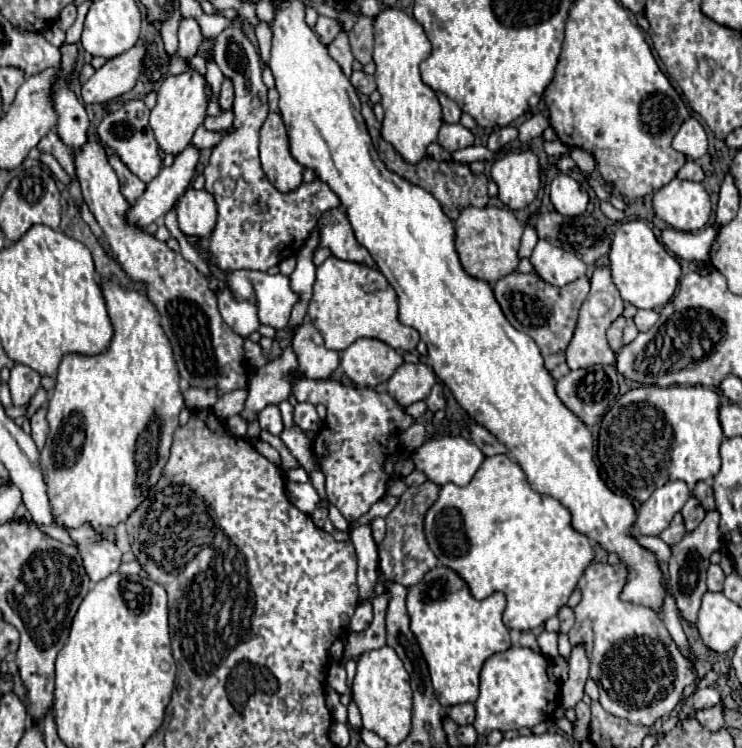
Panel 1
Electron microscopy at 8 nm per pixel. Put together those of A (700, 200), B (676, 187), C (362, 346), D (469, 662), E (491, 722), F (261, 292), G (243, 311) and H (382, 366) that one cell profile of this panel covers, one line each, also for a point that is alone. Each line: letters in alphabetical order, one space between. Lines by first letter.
A B
C H
D
E
F
G

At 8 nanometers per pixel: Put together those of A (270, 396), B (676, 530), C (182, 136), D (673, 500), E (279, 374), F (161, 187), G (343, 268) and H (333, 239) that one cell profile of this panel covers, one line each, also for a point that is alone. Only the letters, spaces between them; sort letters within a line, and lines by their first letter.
A E
B
C
D
F
G
H

